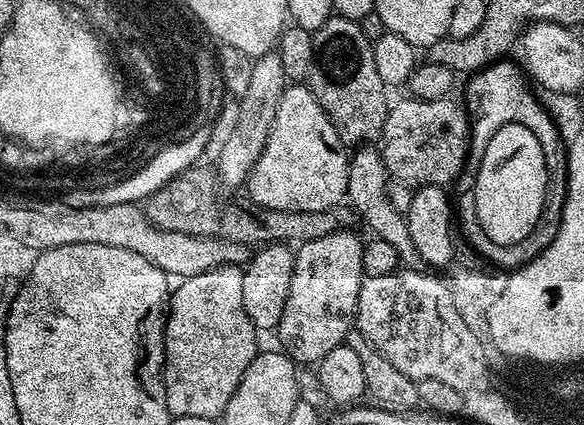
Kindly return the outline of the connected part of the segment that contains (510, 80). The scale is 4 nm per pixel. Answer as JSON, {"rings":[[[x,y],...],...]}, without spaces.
{"rings":[[[495,60],[487,67],[471,74],[470,81],[466,85],[464,99],[462,98],[469,124],[465,166],[472,171],[480,167],[490,139],[502,125],[510,123],[526,125],[530,133],[538,137],[539,129],[546,128],[546,121],[552,117],[551,112],[547,112],[528,91],[522,79],[524,75],[521,68],[508,61],[510,60]]]}

